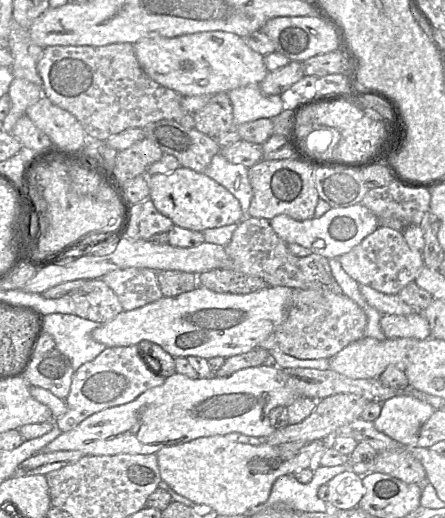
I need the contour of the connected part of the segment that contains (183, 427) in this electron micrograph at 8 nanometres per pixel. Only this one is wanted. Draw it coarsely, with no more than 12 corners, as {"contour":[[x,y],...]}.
{"contour":[[265,364],[180,373],[40,452],[152,454],[214,435],[266,438],[296,399]]}

